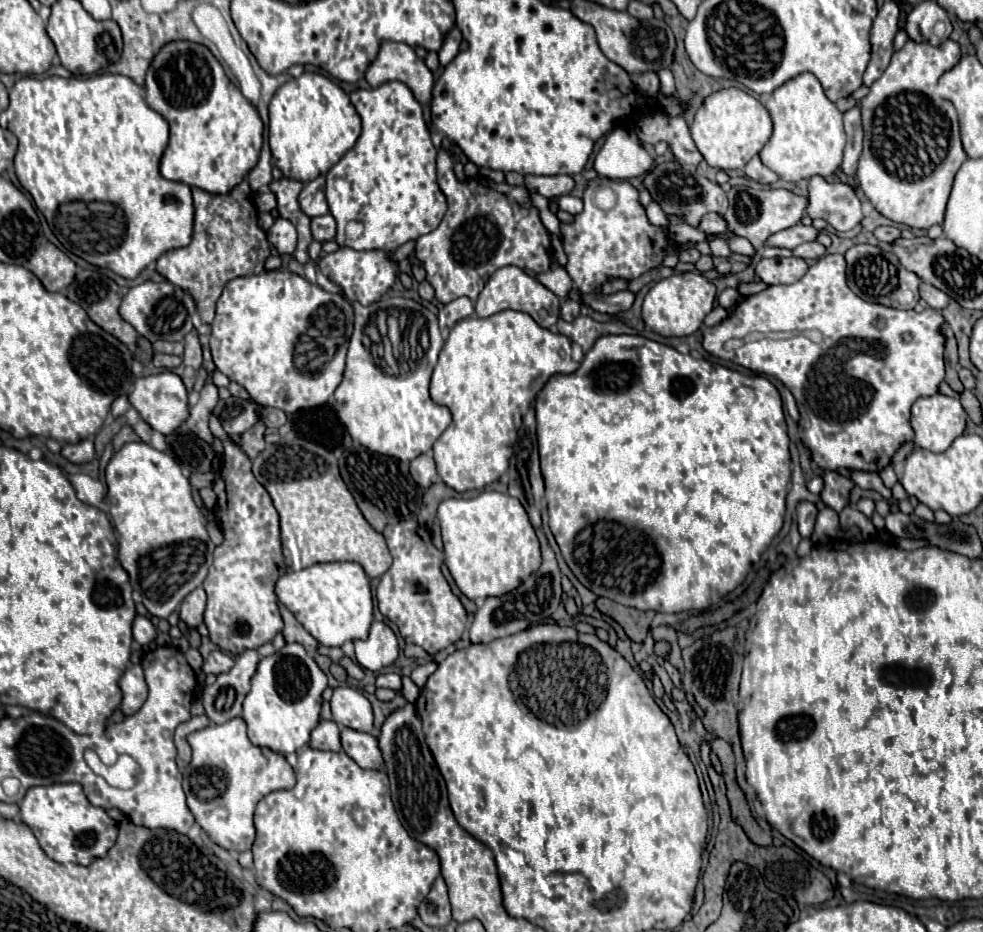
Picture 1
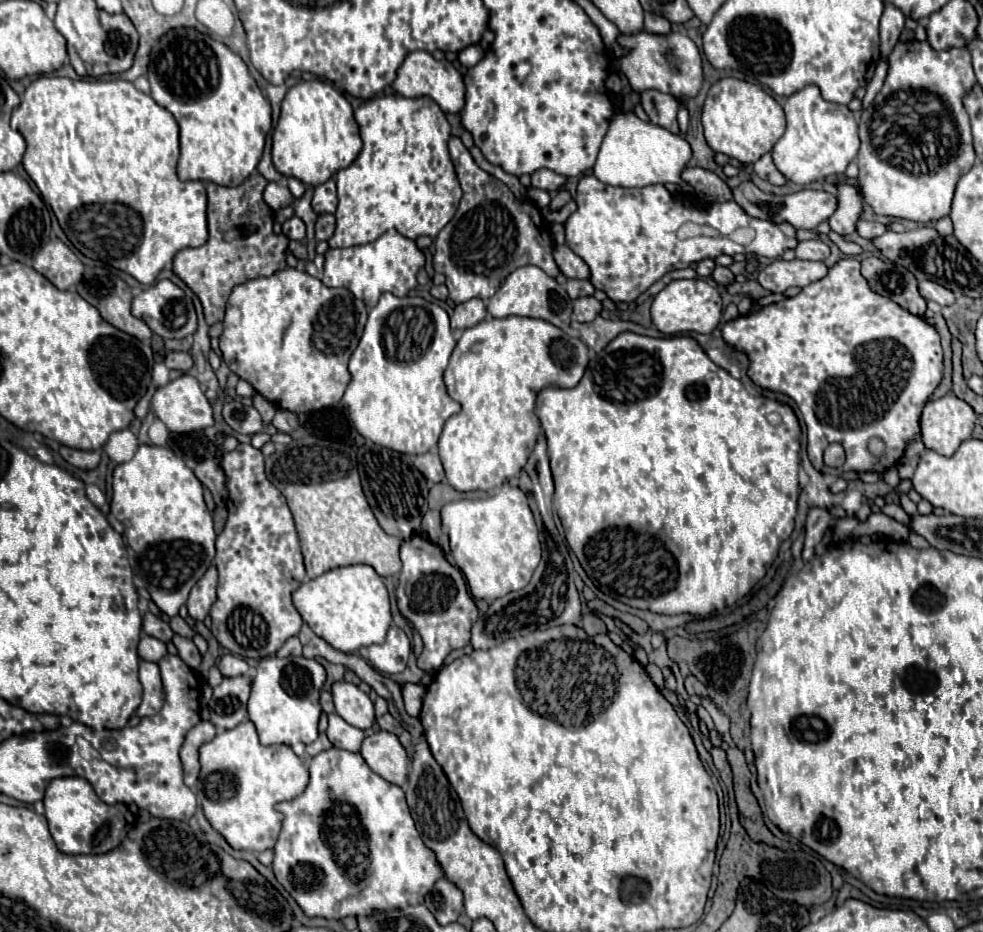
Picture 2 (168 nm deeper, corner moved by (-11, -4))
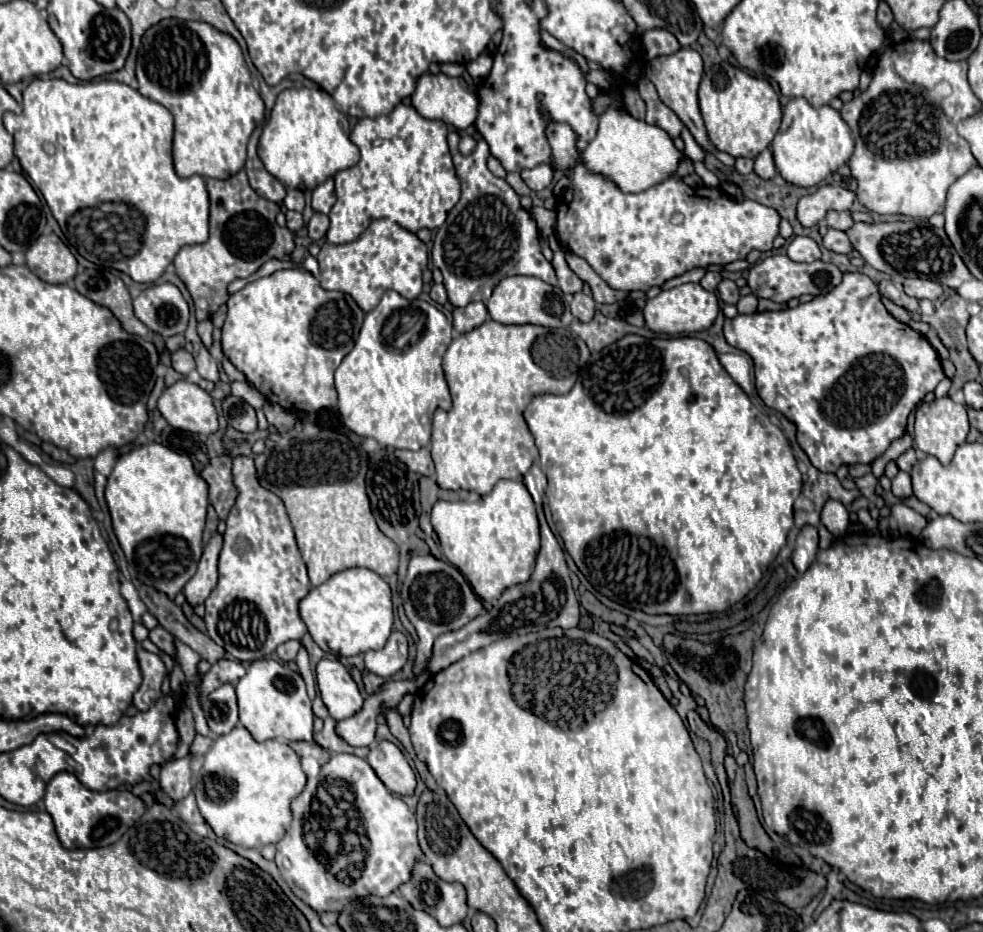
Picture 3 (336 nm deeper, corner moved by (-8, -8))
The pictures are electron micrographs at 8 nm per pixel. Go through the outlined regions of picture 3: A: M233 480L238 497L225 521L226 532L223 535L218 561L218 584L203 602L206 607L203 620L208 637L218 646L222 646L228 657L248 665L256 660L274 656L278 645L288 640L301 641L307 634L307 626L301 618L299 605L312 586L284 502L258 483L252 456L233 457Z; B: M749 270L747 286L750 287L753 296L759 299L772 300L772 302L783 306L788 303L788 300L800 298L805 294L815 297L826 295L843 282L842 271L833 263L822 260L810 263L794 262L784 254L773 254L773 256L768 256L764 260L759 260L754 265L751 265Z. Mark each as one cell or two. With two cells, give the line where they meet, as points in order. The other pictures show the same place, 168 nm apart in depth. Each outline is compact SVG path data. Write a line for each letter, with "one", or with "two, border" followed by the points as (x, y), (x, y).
A: one
B: one

